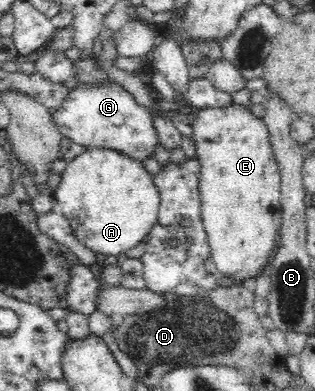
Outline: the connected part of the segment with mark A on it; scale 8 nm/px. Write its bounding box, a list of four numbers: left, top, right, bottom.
[52,147,160,257]

